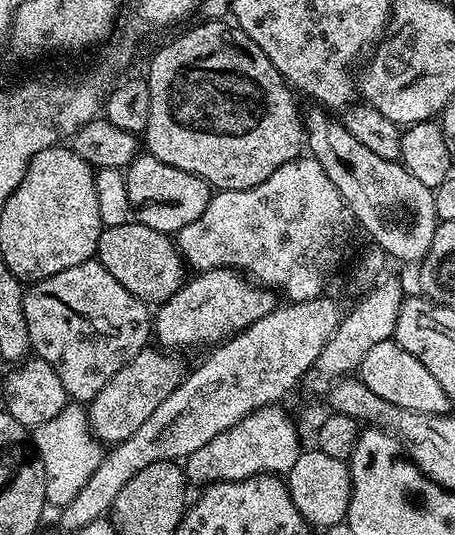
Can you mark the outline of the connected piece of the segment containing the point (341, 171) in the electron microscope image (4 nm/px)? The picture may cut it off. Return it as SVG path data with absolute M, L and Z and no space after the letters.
M312 108L303 115L304 132L306 135L306 150L310 157L325 169L330 181L341 193L352 213L355 223L364 228L365 232L375 241L373 242L387 257L394 257L413 264L423 261L428 254L430 244L434 240L434 232L439 226L439 218L434 212L434 196L426 184L421 184L415 176L405 168L404 163L397 160L382 160L382 156L370 152L366 144L354 140L339 117L333 116L323 108Z

